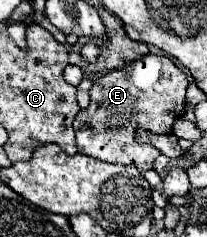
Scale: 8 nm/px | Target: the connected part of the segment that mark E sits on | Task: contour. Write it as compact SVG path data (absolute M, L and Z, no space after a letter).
M146 55L130 65L130 71L114 69L94 81L90 89L90 105L74 117L78 153L108 163L132 165L140 173L152 169L160 155L154 145L136 139L136 131L170 133L172 123L184 113L184 95L188 79L182 69L166 55Z

